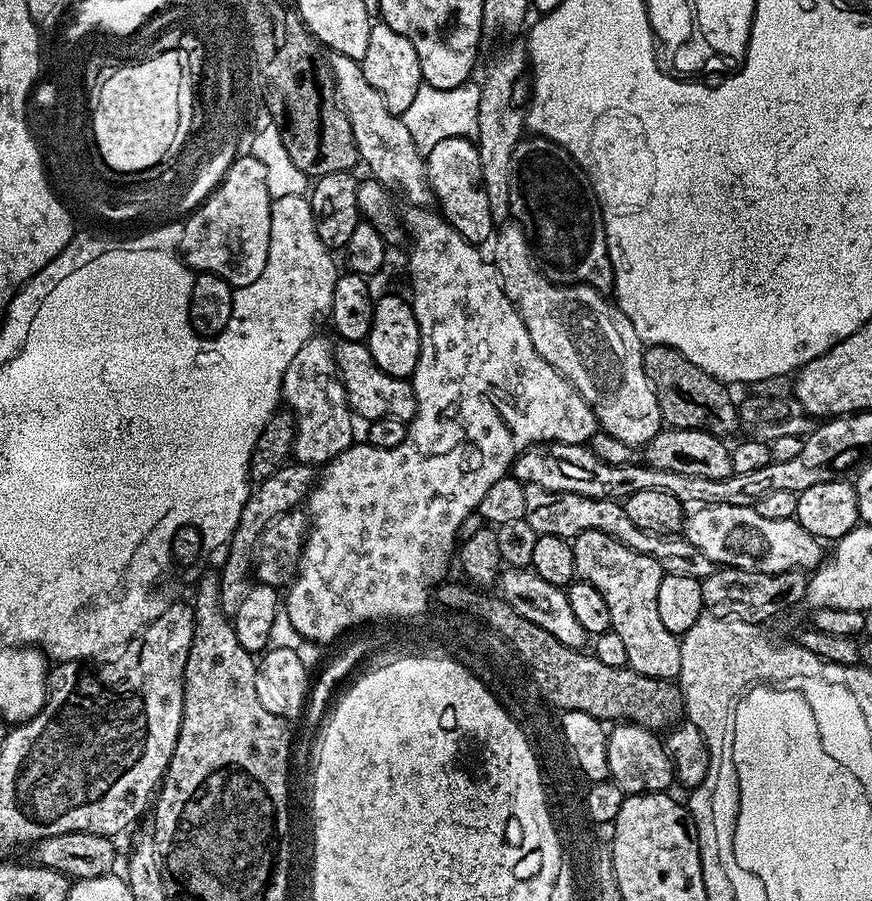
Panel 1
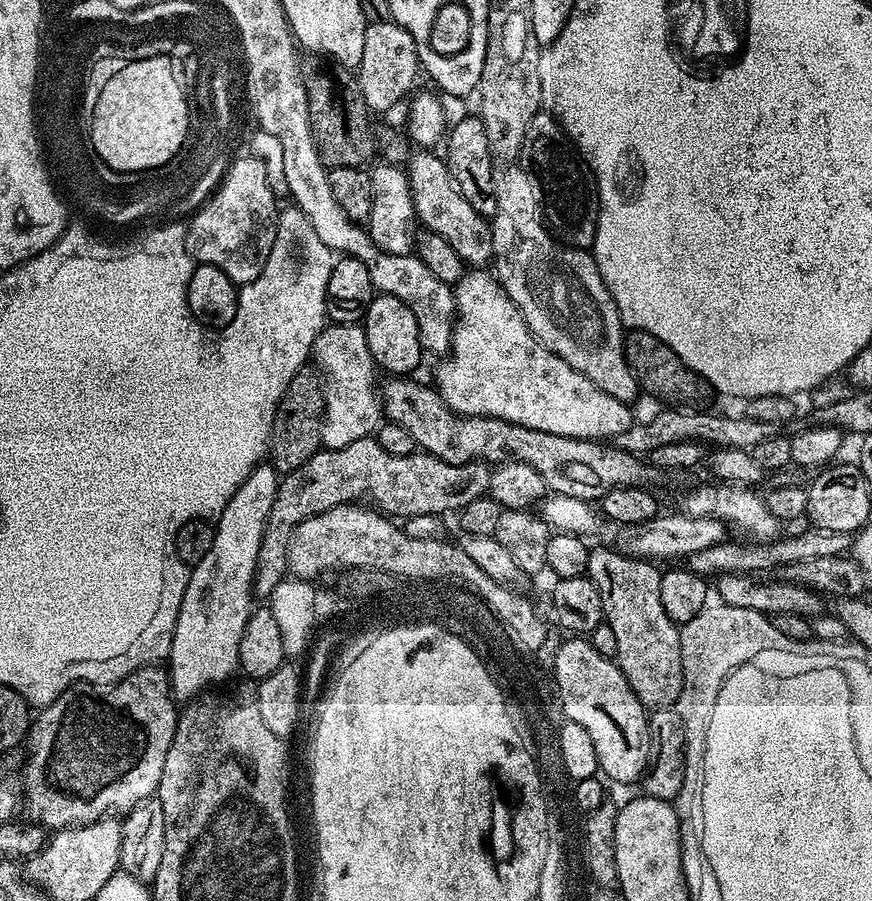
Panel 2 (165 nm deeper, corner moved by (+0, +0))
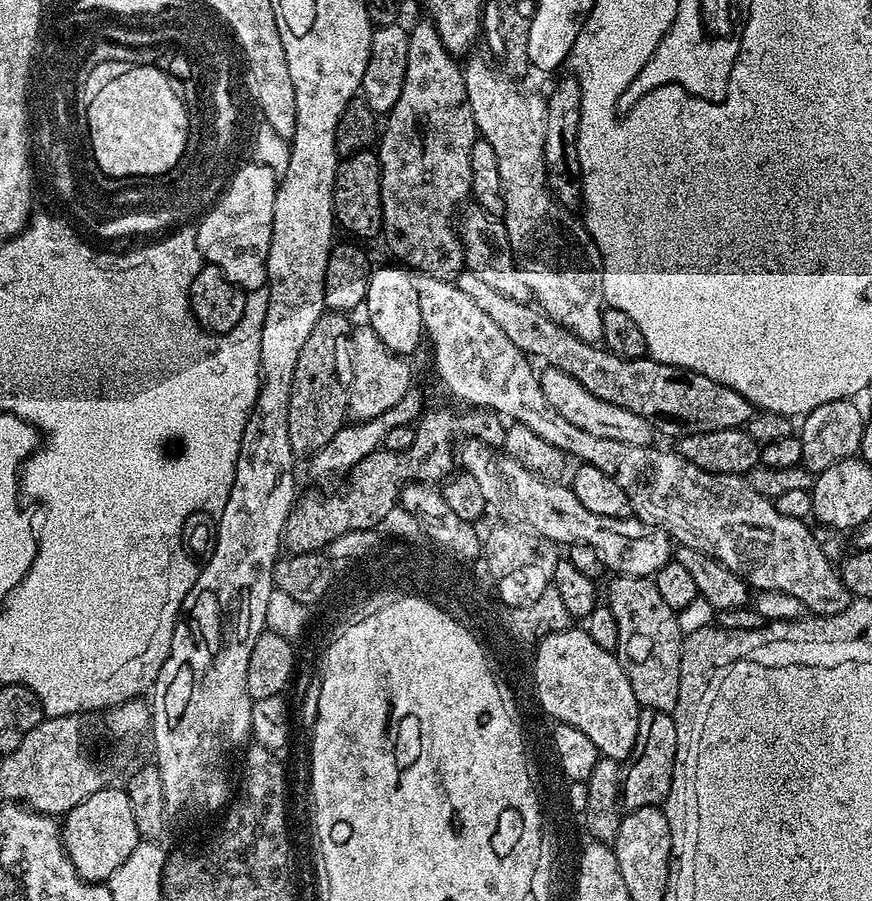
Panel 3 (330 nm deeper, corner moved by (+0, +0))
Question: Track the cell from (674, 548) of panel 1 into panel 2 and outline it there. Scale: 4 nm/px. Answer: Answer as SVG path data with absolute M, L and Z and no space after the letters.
M808 526L805 532L800 532L797 536L788 536L785 540L777 538L771 542L756 542L751 545L753 548L743 548L732 540L724 540L721 544L720 541L713 542L710 546L691 552L686 558L686 564L693 572L705 578L712 578L726 572L756 574L759 573L759 568L768 568L771 564L791 566L806 558L839 556L851 549L852 542L853 537L847 532L831 532L825 528Z

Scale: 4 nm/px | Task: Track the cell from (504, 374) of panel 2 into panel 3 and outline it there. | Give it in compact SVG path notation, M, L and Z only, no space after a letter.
M545 367L543 371L539 373L542 394L546 394L546 402L550 402L550 406L554 406L566 422L582 426L582 430L598 434L598 438L614 438L614 442L630 442L630 446L649 446L653 443L654 429L646 418L638 418L638 414L630 414L630 410L622 410L622 406L610 406L610 402L602 402L602 398L594 398L594 394L590 394L578 378L562 374L562 370Z

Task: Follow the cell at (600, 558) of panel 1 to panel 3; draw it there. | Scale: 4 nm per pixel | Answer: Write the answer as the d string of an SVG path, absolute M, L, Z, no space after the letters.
M619 574L611 578L613 580L608 584L606 605L613 612L618 624L615 658L622 666L626 678L630 678L630 690L634 690L634 698L641 708L673 712L678 702L682 643L677 612L666 606L662 594L658 594L655 579Z

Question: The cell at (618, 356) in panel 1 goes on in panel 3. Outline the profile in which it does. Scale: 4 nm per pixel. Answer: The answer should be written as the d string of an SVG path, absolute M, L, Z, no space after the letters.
M472 60L469 64L463 65L464 81L466 82L466 90L470 98L470 110L474 114L474 122L476 123L477 133L485 140L490 142L490 146L494 146L494 154L498 157L498 174L502 174L502 190L504 191L504 215L502 217L508 237L510 238L510 246L512 253L516 259L516 264L520 268L520 273L524 276L525 282L528 284L528 290L531 299L535 301L541 312L545 312L554 322L561 324L566 330L570 330L574 334L578 334L578 338L589 342L603 341L602 334L602 318L606 301L604 291L602 290L602 262L600 261L600 251L596 245L594 237L592 237L588 229L584 227L579 219L576 220L571 211L559 203L552 191L548 188L548 171L544 165L544 143L546 142L546 106L547 99L543 95L539 96L536 92L527 92L524 88L519 88L512 80L507 80L504 76L499 76L490 65L484 60Z

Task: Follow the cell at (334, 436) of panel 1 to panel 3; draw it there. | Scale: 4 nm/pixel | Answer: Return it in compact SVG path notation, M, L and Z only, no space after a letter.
M367 326L353 327L350 332L352 344L352 381L347 381L348 415L353 421L359 422L378 418L378 414L390 410L402 399L408 389L413 387L412 368L405 357L398 356L374 334L374 330Z

